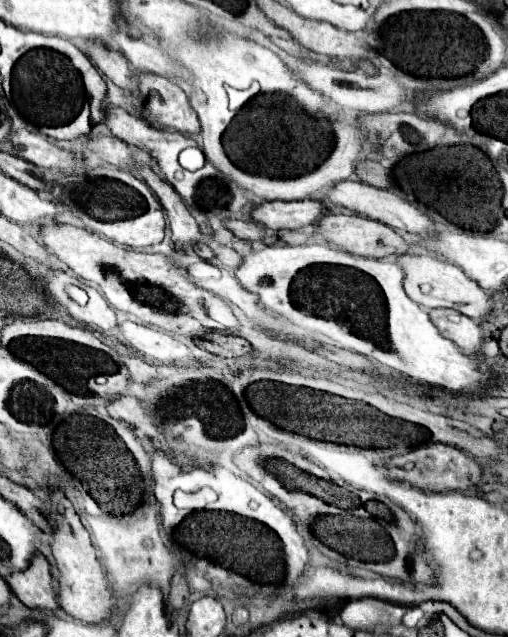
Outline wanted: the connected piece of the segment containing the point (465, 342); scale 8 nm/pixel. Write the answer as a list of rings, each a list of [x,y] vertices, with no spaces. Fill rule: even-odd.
[[[430,310],[430,320],[434,320],[434,326],[442,332],[442,336],[452,340],[460,350],[468,354],[480,352],[484,334],[472,318],[466,318],[456,310]]]

